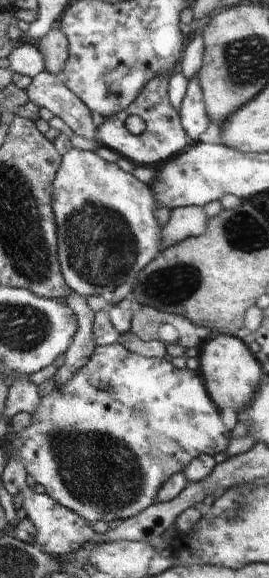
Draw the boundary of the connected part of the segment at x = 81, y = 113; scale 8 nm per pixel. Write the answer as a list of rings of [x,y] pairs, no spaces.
[[[41,72],[32,78],[25,92],[29,101],[60,117],[76,135],[97,141],[92,111],[58,76]]]

